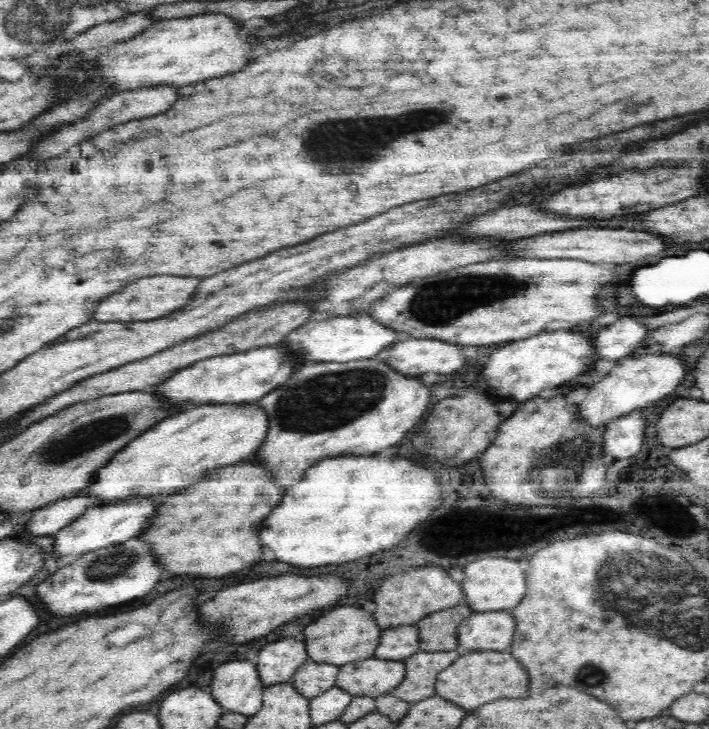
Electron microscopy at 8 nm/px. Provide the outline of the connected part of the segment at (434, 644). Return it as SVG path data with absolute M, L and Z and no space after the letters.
M464 604L456 605L456 608L448 608L444 612L434 612L428 618L418 621L414 625L420 632L420 646L424 652L440 652L440 650L456 650L458 648L458 636L456 628L458 624L471 616L473 610Z

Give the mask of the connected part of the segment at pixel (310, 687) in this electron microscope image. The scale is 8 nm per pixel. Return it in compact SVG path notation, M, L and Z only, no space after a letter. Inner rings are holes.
M306 662L294 672L291 682L298 692L301 692L306 698L312 699L336 686L338 668L339 665Z

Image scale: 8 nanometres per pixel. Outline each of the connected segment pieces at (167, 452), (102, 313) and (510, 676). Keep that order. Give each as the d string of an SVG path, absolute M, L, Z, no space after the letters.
M256 402L191 407L158 422L126 444L108 465L89 477L86 492L91 493L98 505L136 497L168 497L202 480L206 470L249 460L266 436L268 415Z
M152 276L144 278L140 282L134 282L122 292L116 292L114 296L108 296L94 308L92 320L98 322L140 322L140 320L154 320L158 316L166 316L182 306L186 306L188 298L196 292L200 284L200 278L178 278L178 276Z
M470 652L460 656L450 668L438 672L436 694L458 704L460 708L478 708L486 702L494 702L498 698L518 698L528 692L528 676L526 670L514 660L514 656L506 652Z

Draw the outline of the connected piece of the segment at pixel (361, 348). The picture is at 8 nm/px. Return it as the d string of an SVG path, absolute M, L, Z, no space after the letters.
M370 314L348 315L331 317L321 321L308 321L304 326L292 330L292 332L284 338L284 341L282 341L282 346L286 347L286 354L290 355L290 361L294 363L294 368L298 368L298 366L306 363L343 363L362 359L374 359L382 350L386 350L389 346L407 337L406 334L400 331L394 331L380 323L380 321L376 321Z

